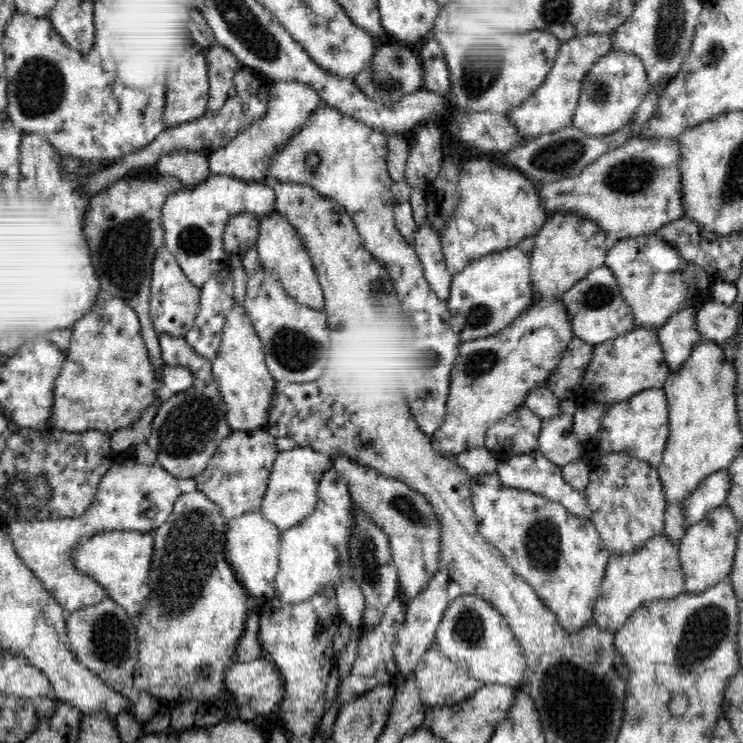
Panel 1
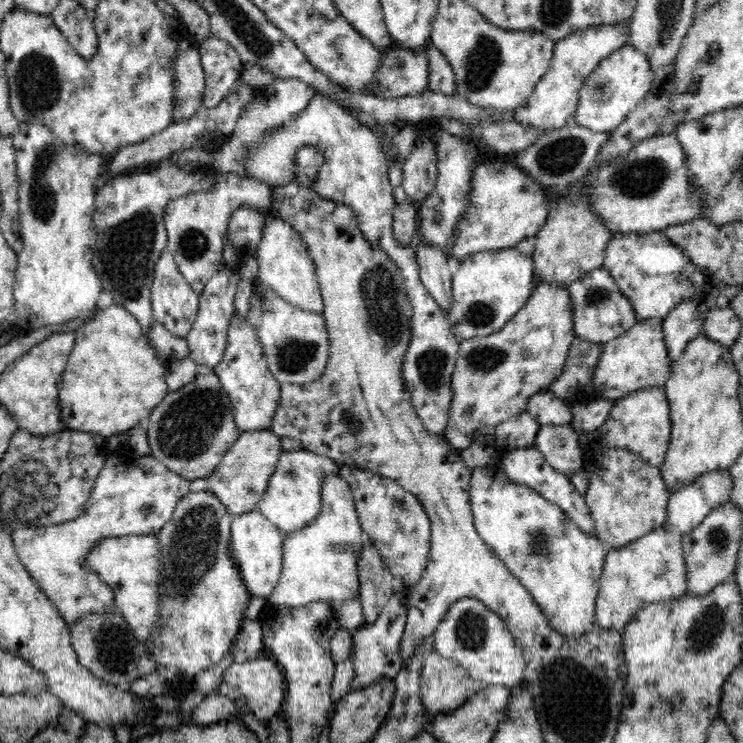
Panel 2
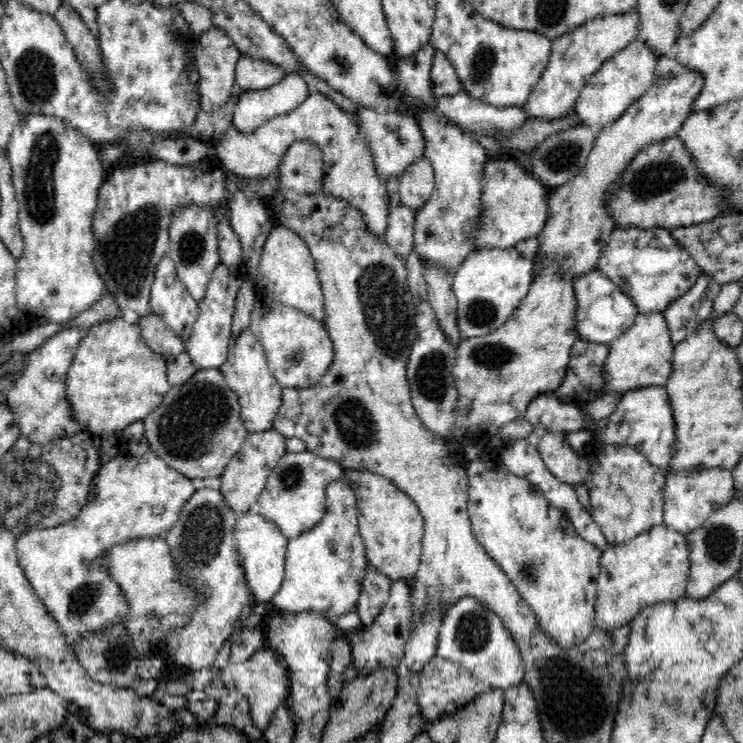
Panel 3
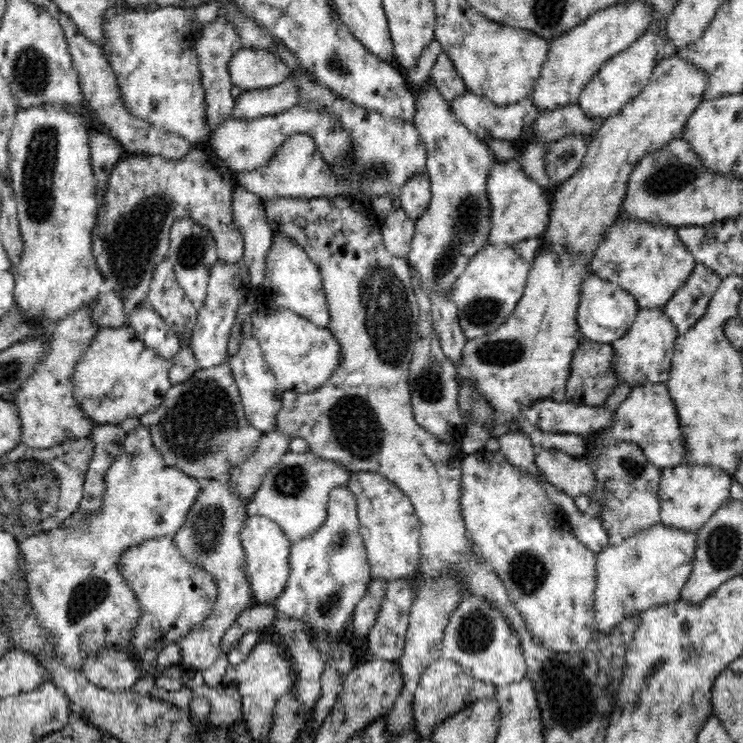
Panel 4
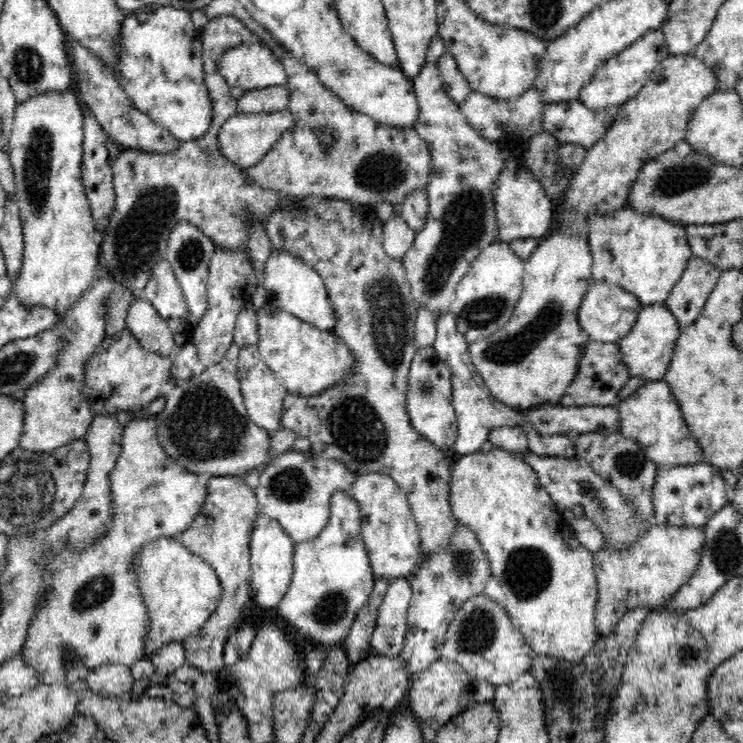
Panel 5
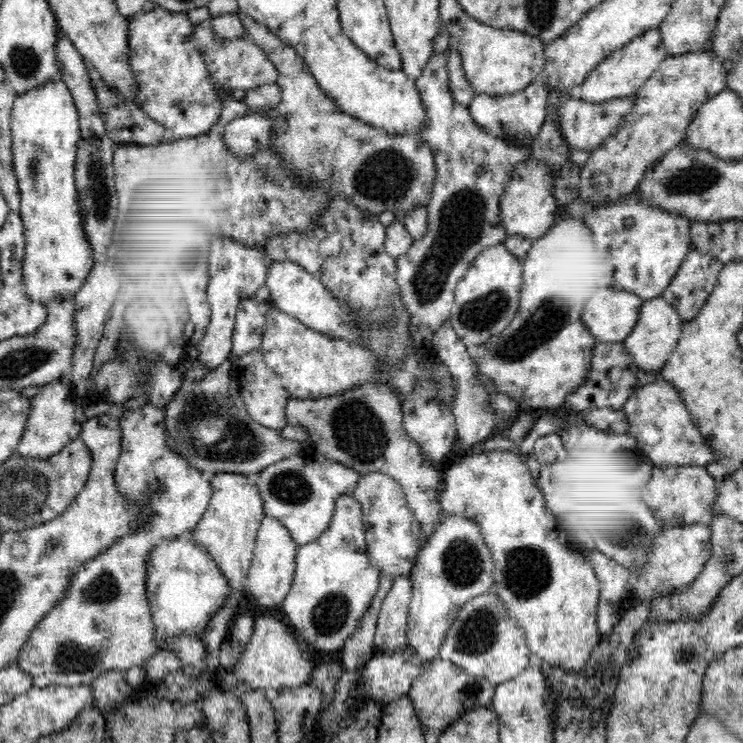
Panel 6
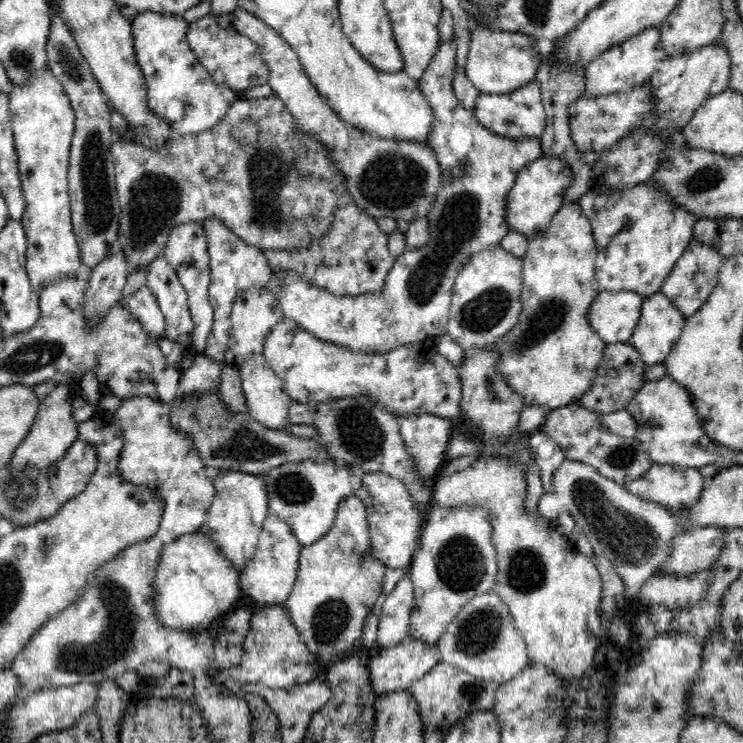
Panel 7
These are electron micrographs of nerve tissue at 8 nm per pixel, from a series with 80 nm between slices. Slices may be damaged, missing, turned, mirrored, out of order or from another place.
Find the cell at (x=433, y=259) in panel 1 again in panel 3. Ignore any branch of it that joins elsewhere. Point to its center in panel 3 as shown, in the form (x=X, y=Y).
(x=442, y=301)

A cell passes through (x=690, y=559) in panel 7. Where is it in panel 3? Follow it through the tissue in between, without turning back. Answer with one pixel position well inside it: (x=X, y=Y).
(x=655, y=567)

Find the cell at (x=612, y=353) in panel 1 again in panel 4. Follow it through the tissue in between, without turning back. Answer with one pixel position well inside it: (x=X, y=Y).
(x=643, y=356)

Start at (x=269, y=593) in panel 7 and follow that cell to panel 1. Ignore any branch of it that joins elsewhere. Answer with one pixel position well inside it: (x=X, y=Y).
(x=252, y=543)

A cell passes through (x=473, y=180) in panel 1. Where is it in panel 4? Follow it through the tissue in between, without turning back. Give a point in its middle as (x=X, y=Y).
(x=521, y=210)

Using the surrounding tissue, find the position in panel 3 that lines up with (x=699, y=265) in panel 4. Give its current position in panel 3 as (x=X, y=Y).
(x=699, y=265)

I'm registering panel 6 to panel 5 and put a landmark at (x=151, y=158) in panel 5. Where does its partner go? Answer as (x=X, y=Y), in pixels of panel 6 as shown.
(x=151, y=158)

